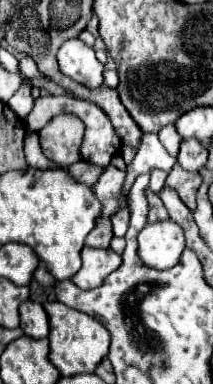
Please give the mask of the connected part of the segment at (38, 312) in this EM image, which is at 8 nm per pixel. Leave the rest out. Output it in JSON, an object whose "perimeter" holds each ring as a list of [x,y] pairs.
{"perimeter":[[[33,300],[23,302],[19,308],[19,314],[21,314],[21,330],[25,332],[25,336],[47,338],[49,318],[45,308],[39,302],[33,302]]]}

